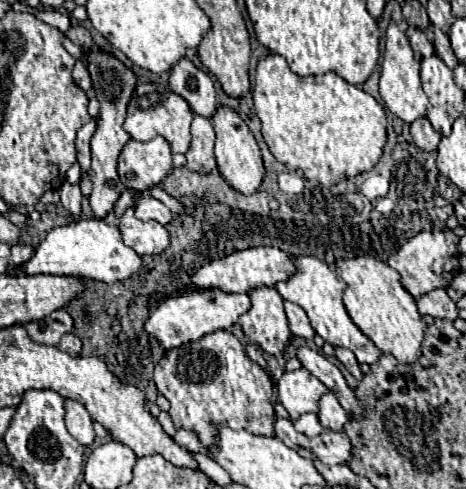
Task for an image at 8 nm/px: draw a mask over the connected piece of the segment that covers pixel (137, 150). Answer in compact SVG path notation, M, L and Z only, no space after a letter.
M154 137L152 141L140 143L130 139L118 159L120 181L134 191L146 191L172 171L172 153L164 137Z

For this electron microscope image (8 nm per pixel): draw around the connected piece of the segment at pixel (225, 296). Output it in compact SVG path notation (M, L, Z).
M208 289L208 291L186 291L174 297L164 299L152 315L144 323L144 331L148 337L156 339L162 349L170 351L174 347L180 347L184 343L198 341L202 335L218 331L218 329L230 329L242 313L250 309L250 299L248 295L238 295L238 293L224 293L218 289Z

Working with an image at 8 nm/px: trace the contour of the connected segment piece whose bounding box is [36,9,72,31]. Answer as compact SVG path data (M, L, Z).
M54 9L38 11L38 13L36 13L36 19L44 21L44 23L48 23L48 25L52 25L52 27L58 27L60 31L66 31L66 29L72 25L72 19L70 19L70 17L62 15L62 13L54 11Z

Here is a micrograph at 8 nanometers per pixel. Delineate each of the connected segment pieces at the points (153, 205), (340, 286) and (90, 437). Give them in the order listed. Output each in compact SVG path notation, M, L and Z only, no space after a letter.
M138 197L138 201L136 201L136 217L142 219L142 221L154 219L160 225L168 225L168 223L174 221L172 211L164 203L160 203L160 201L152 199L152 197Z
M292 255L292 261L294 261L294 267L296 267L296 273L288 281L276 285L278 293L282 295L282 299L300 305L306 311L306 315L308 315L308 319L312 323L312 329L326 343L350 349L356 355L358 363L372 365L374 361L378 361L382 351L352 323L352 319L348 317L348 313L344 309L344 303L342 303L342 293L346 289L344 281L334 271L330 271L330 267L322 259L318 259L318 257L312 257L312 255Z
M66 399L64 405L66 405L66 427L70 435L82 445L90 445L96 439L96 433L94 433L94 421L88 409L82 403L76 403L70 399Z

